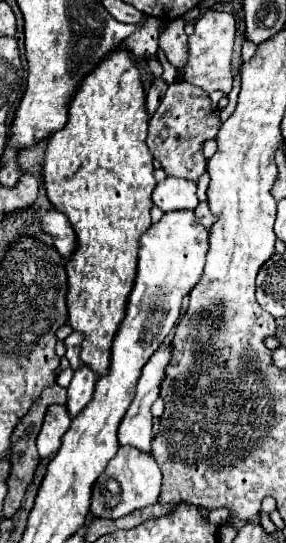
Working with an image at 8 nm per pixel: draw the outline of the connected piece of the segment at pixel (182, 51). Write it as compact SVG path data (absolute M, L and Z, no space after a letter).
M178 18L166 26L166 32L158 40L162 52L166 54L168 62L176 68L178 76L176 82L184 80L184 70L188 64L188 36L184 32L184 18Z

